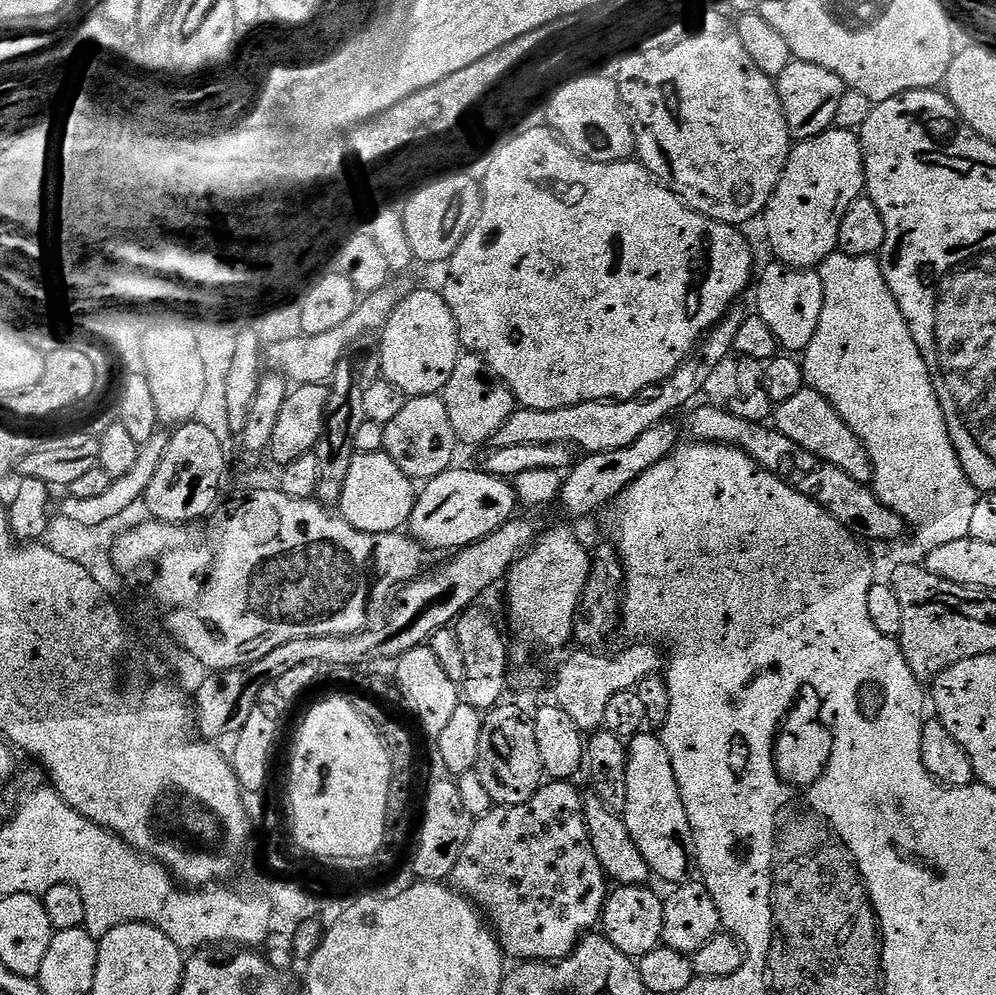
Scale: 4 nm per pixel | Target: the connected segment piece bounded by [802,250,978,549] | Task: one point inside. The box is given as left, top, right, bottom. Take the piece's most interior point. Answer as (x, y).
(863, 359)

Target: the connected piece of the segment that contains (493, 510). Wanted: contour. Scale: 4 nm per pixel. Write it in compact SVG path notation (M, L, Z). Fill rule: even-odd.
M448 468L433 480L427 481L426 488L432 492L421 491L417 495L410 521L410 535L412 539L420 541L425 549L441 548L451 553L453 550L468 548L474 542L494 534L494 530L517 515L515 487L503 476L492 476L476 468Z

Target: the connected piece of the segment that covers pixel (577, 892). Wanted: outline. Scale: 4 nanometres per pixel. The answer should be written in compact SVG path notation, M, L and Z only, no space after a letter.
M548 782L545 783L530 798L530 802L522 802L518 806L496 806L492 811L479 817L473 823L472 833L462 850L462 858L458 858L458 866L454 866L450 880L457 892L467 896L477 909L486 917L487 923L494 929L500 947L505 957L513 961L523 962L525 960L564 960L576 949L576 945L581 939L593 931L592 928L601 923L604 915L604 901L607 900L610 891L609 881L604 874L604 867L598 862L598 854L594 854L592 839L588 833L588 827L584 821L584 801L585 797L580 796L580 792L572 782Z

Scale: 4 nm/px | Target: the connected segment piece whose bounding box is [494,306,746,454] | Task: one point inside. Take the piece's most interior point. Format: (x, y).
(598, 426)

